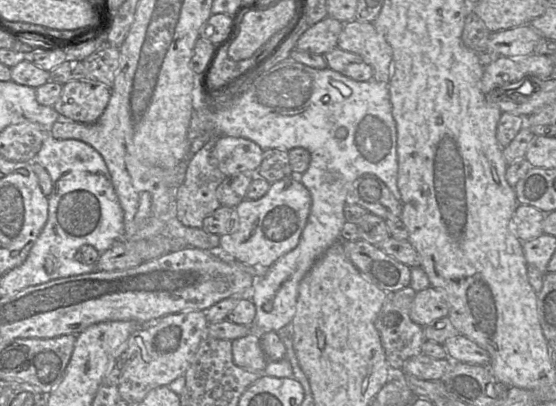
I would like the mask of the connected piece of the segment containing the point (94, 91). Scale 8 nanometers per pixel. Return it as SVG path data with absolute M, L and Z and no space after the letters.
M72 80L63 85L54 109L75 122L92 124L103 114L111 95L110 87L92 80Z

